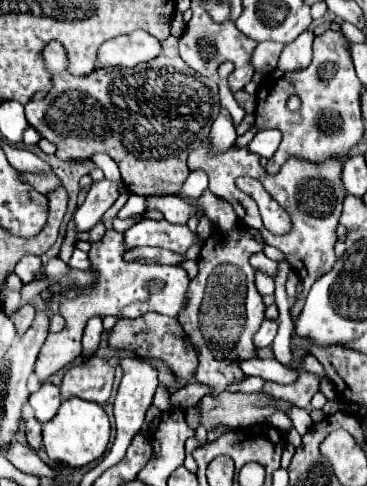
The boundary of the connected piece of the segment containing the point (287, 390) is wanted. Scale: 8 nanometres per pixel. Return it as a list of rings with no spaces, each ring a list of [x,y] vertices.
[[[302,371],[300,377],[296,379],[296,383],[292,385],[278,385],[278,383],[264,383],[262,387],[262,393],[274,397],[274,399],[282,399],[282,401],[290,401],[298,407],[304,407],[308,409],[308,403],[312,399],[312,395],[318,391],[318,377],[312,375],[312,373],[306,373]]]

